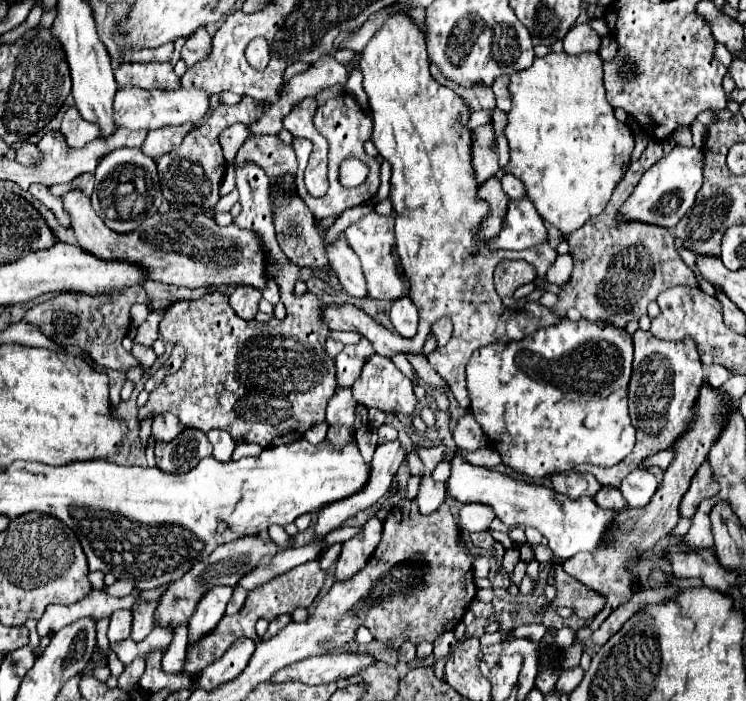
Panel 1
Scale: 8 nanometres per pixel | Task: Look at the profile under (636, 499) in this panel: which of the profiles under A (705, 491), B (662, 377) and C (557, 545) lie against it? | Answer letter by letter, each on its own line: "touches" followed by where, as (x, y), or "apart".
A: apart
B: touches (627, 474)
C: apart

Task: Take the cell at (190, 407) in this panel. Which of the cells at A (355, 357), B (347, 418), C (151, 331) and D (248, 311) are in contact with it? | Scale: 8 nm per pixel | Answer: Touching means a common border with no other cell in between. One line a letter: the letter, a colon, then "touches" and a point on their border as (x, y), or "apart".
A: touches (335, 374)
B: touches (327, 406)
C: touches (159, 324)
D: touches (236, 312)

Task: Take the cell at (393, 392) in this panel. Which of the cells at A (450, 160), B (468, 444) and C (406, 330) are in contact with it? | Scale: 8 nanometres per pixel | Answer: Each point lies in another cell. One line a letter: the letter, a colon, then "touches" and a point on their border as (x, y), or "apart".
A: touches (382, 354)
B: apart
C: apart

